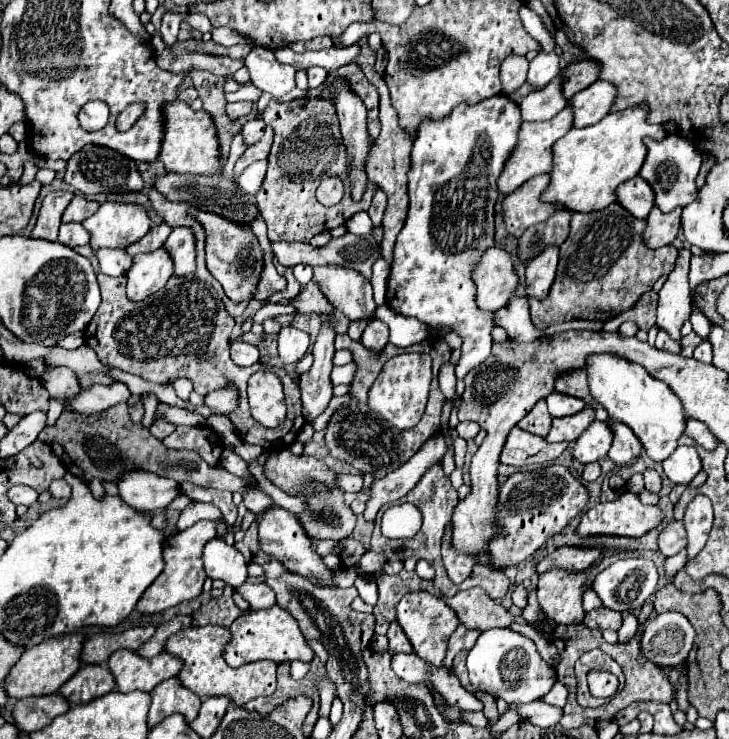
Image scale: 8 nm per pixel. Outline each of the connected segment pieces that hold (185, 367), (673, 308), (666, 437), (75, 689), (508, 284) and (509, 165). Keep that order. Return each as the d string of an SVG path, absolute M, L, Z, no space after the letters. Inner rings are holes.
M98 274L98 284L100 284L100 292L102 292L102 304L98 308L98 314L94 314L90 326L86 328L86 344L90 348L94 348L94 352L98 354L98 358L102 358L102 362L108 362L114 368L120 368L128 374L136 374L140 378L146 378L150 382L174 382L178 378L190 378L194 384L194 390L202 396L214 392L214 390L222 390L226 386L234 386L238 390L238 406L234 412L228 414L230 422L234 424L234 428L242 434L240 438L248 444L258 444L258 446L286 446L286 420L282 424L282 428L264 428L260 426L252 416L250 410L246 406L246 382L250 378L250 374L254 374L260 364L254 364L248 367L240 367L230 360L228 354L228 344L230 344L230 334L234 328L234 318L224 310L222 300L218 298L214 288L206 288L204 282L196 280L196 278L170 278L168 284L158 290L148 302L130 302L126 298L126 276L106 276L106 274Z
M678 250L676 268L670 272L664 288L658 292L658 328L666 330L670 338L680 340L680 328L690 318L690 284L688 284L688 268L690 268L690 250Z
M596 354L588 358L586 372L594 400L600 402L614 420L632 428L652 460L664 462L678 448L678 438L686 428L686 412L680 398L676 398L664 382L652 378L642 366L614 354Z
M82 666L66 684L62 684L58 694L66 698L70 706L78 706L100 698L112 690L114 676L106 666Z
M502 248L486 250L478 266L474 266L474 284L480 310L496 312L498 308L506 306L518 284L510 254Z
M566 106L560 114L556 114L552 120L544 122L524 122L518 134L518 146L514 146L510 158L506 160L506 166L498 178L498 190L500 194L510 194L530 178L536 178L540 174L548 174L552 170L552 144L560 140L568 130L572 128L572 110Z

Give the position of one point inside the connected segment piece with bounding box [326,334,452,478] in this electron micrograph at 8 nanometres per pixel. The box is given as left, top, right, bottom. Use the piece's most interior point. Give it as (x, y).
(355, 435)

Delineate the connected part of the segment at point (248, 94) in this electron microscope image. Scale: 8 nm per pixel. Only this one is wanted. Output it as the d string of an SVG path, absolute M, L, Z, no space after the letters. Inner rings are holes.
M242 86L238 92L230 92L226 94L226 100L228 102L236 102L236 100L250 100L250 102L256 102L260 98L260 90L256 86Z

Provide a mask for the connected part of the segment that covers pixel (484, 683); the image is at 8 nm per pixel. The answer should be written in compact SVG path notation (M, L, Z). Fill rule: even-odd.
M492 628L480 634L468 654L468 672L476 688L502 698L508 704L540 700L550 692L550 686L554 686L556 682L554 668L542 660L536 644L530 638L508 628Z

